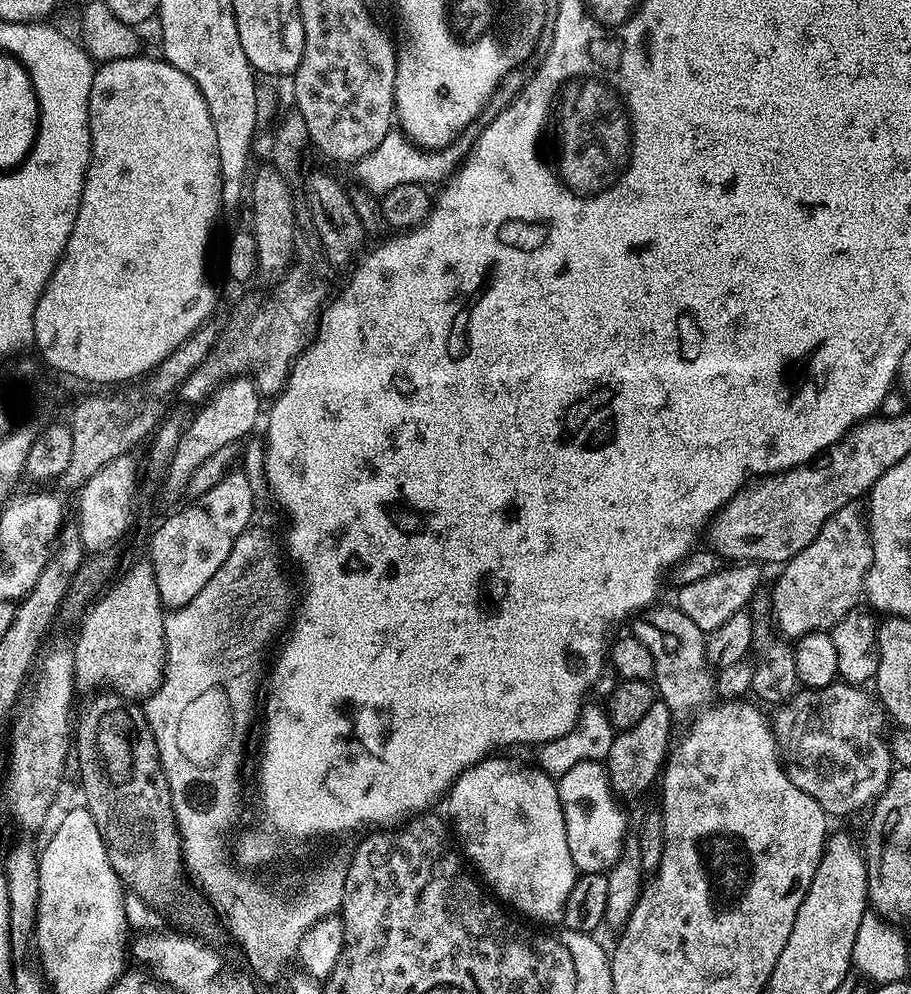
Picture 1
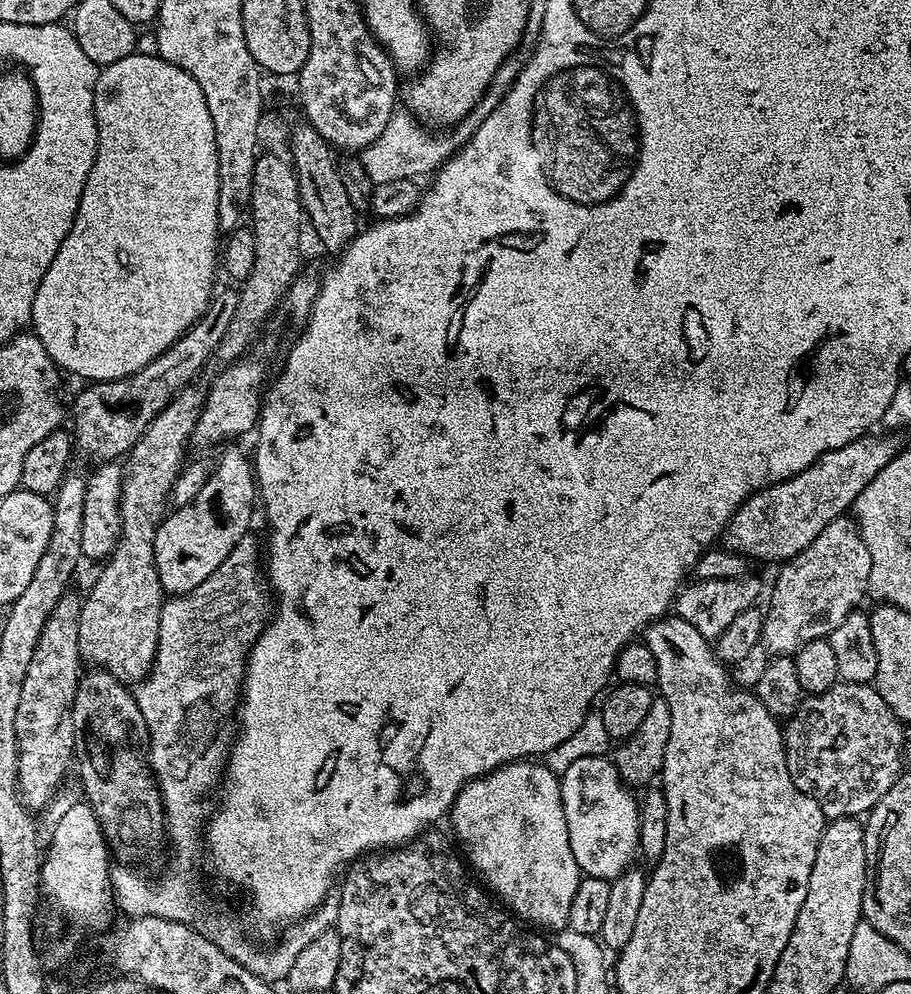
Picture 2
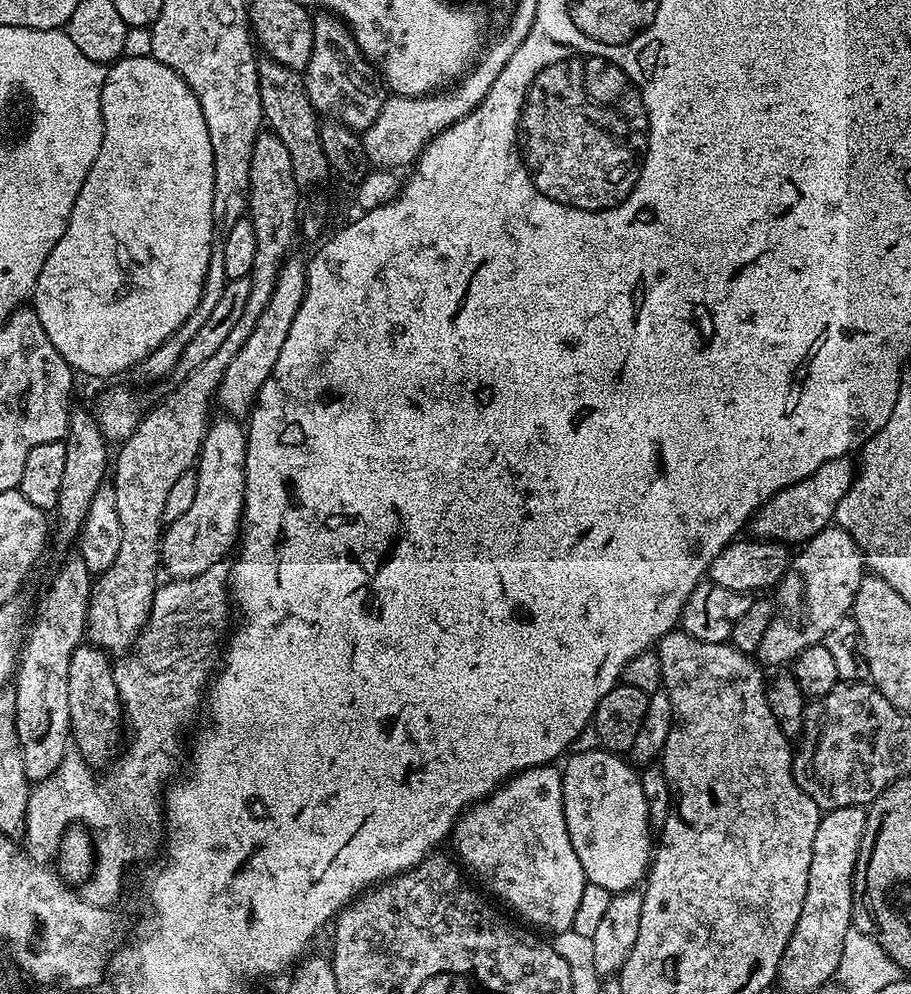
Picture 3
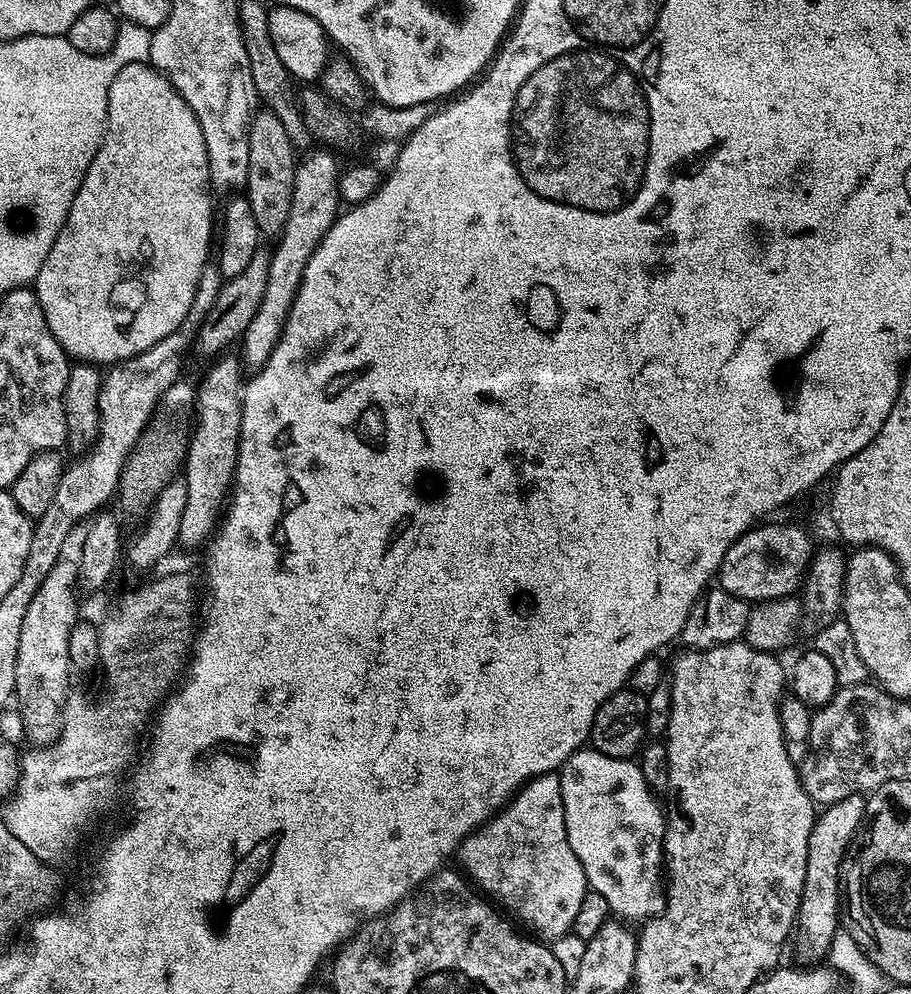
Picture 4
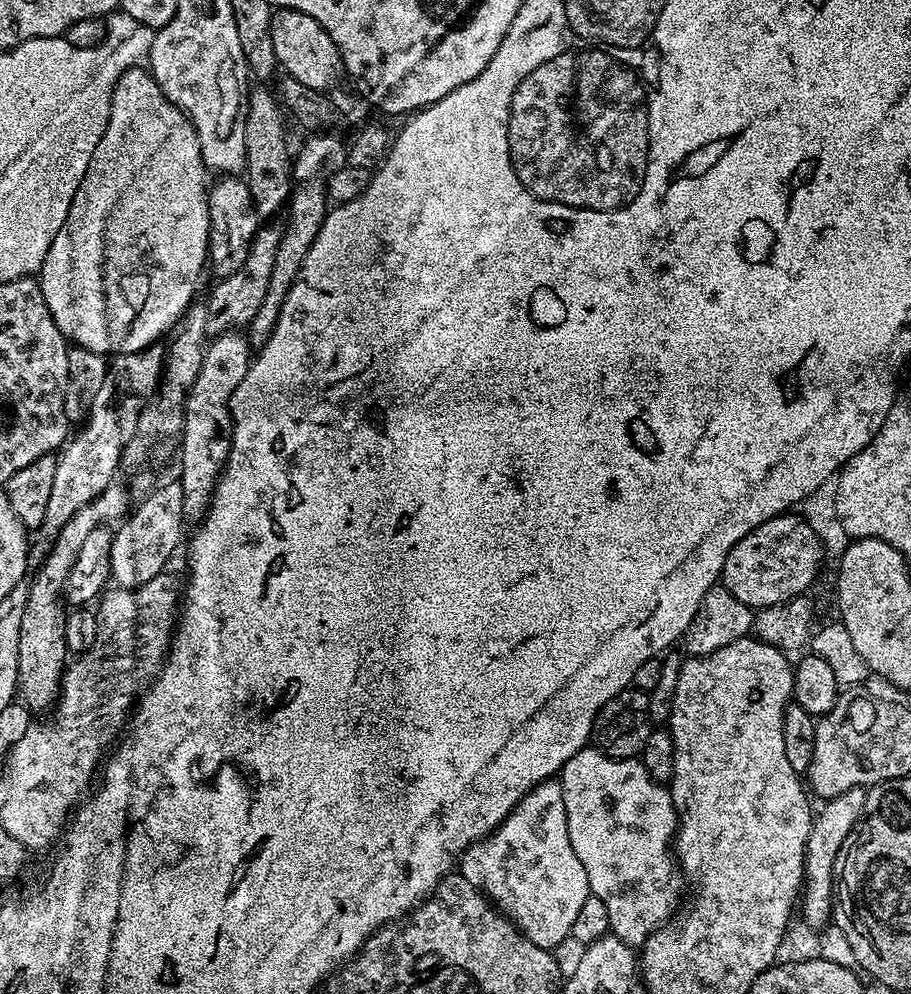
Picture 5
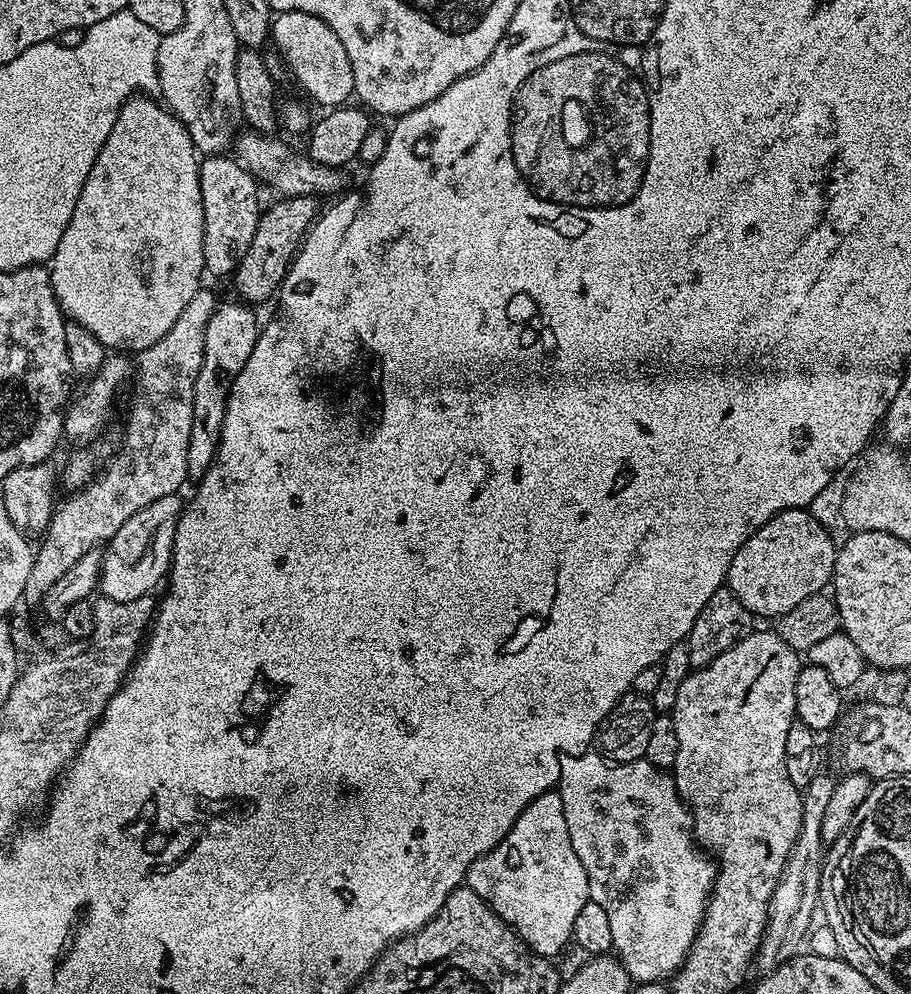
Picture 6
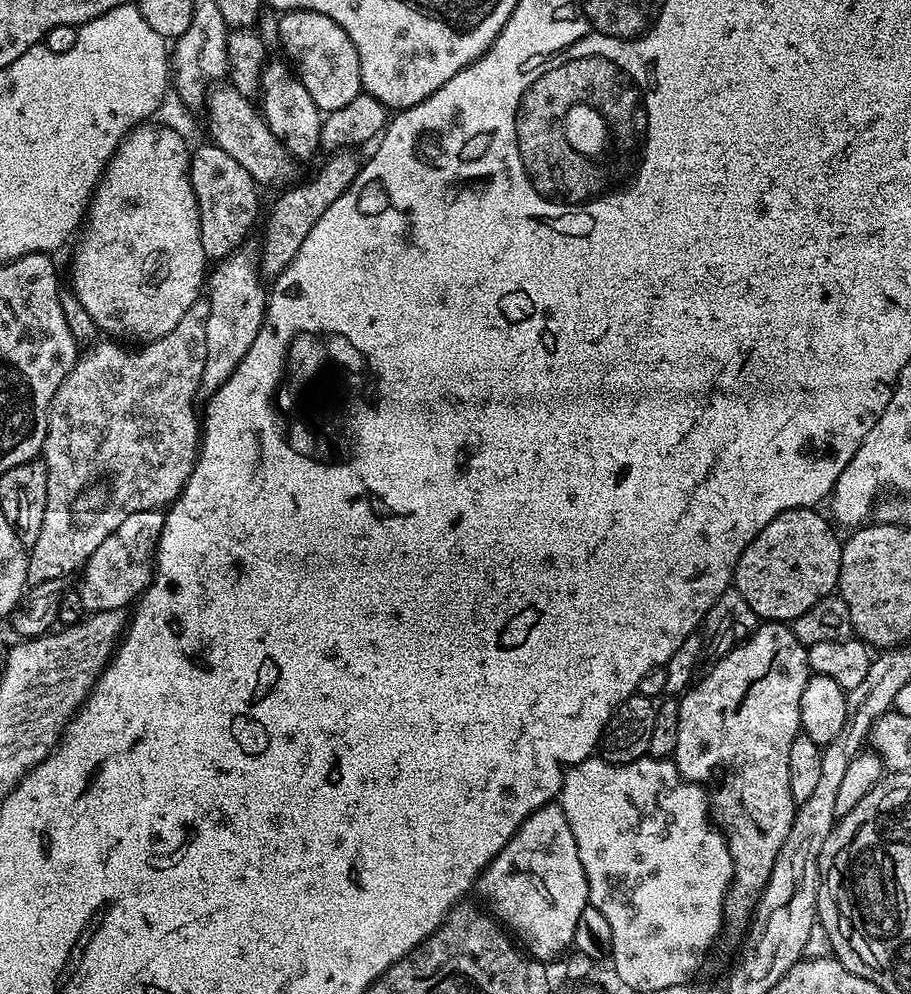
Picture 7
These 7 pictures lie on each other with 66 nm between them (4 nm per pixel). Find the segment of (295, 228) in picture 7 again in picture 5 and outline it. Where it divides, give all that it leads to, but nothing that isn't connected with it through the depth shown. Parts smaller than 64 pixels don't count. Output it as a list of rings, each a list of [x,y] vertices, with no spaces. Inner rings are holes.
[[[272,222],[265,224],[268,224],[265,228],[264,225],[257,227],[256,237],[252,239],[252,245],[250,246],[250,254],[246,254],[246,262],[242,262],[241,268],[234,270],[234,274],[217,279],[215,281],[216,289],[206,297],[206,303],[210,309],[208,318],[209,337],[215,338],[221,336],[224,332],[231,332],[241,326],[251,325],[254,314],[258,314],[262,301],[266,299],[266,290],[270,290],[270,274],[274,271],[274,258],[278,255],[278,244],[282,232],[279,227],[276,229]]]

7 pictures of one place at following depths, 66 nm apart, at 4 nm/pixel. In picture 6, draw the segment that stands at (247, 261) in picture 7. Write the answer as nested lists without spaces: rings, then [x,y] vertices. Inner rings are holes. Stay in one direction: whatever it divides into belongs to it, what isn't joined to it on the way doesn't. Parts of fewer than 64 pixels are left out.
[[[243,302],[235,303],[217,303],[216,313],[206,326],[202,370],[198,370],[198,382],[194,382],[192,395],[192,425],[188,442],[188,475],[192,478],[203,476],[216,456],[221,424],[224,421],[224,403],[228,400],[238,374],[242,374],[242,366],[246,366],[258,335],[258,323],[256,324],[256,316],[252,313],[255,311]]]

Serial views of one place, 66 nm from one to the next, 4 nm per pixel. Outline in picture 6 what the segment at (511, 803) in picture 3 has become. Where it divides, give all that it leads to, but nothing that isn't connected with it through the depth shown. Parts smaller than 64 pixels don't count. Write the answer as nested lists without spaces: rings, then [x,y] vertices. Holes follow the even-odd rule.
[[[559,791],[538,794],[510,826],[506,838],[468,867],[466,886],[487,902],[540,956],[556,958],[572,940],[574,918],[590,899],[586,870],[570,846]]]

